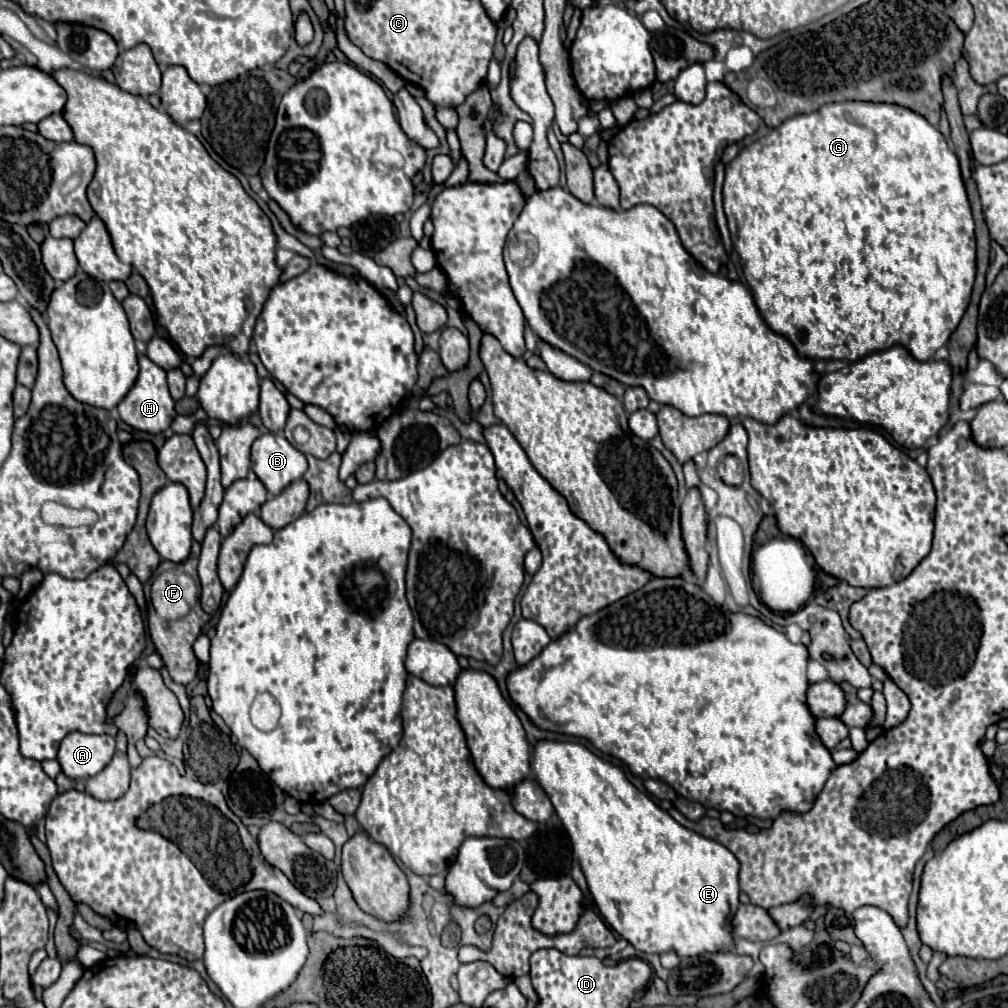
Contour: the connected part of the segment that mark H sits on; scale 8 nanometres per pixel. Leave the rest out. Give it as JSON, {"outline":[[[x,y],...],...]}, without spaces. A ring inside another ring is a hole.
{"outline":[[[140,354],[138,360],[140,360],[138,380],[132,386],[132,390],[126,394],[126,398],[118,404],[118,412],[128,426],[150,432],[150,434],[160,434],[160,432],[168,430],[172,420],[176,418],[174,400],[172,400],[172,396],[168,392],[168,384],[166,384],[166,372],[160,366],[156,366],[146,354]]]}

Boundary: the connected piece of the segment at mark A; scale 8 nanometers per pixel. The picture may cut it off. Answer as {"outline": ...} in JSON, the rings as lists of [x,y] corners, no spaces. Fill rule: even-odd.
{"outline":[[[72,732],[58,750],[62,772],[70,780],[86,780],[96,776],[114,756],[114,738],[106,734]]]}

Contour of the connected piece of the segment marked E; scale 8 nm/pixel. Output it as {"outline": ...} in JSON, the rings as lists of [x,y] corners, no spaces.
{"outline":[[[538,740],[532,748],[530,772],[538,786],[548,794],[566,828],[574,858],[580,862],[594,902],[612,930],[626,938],[636,950],[648,954],[676,950],[678,956],[696,956],[734,948],[728,918],[732,918],[740,904],[740,864],[726,846],[678,824],[666,810],[656,806],[648,794],[640,792],[626,778],[622,768],[602,760],[584,744]]]}

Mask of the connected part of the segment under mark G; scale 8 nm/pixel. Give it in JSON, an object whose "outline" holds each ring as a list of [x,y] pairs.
{"outline":[[[852,100],[826,104],[816,112],[792,116],[738,152],[738,156],[726,166],[722,194],[732,242],[740,256],[746,282],[752,286],[754,302],[764,322],[776,334],[786,336],[800,356],[812,360],[856,360],[868,352],[890,348],[890,338],[910,338],[906,348],[916,360],[924,362],[948,342],[950,334],[964,316],[976,275],[974,220],[956,154],[950,150],[942,132],[918,112],[898,104]]]}

